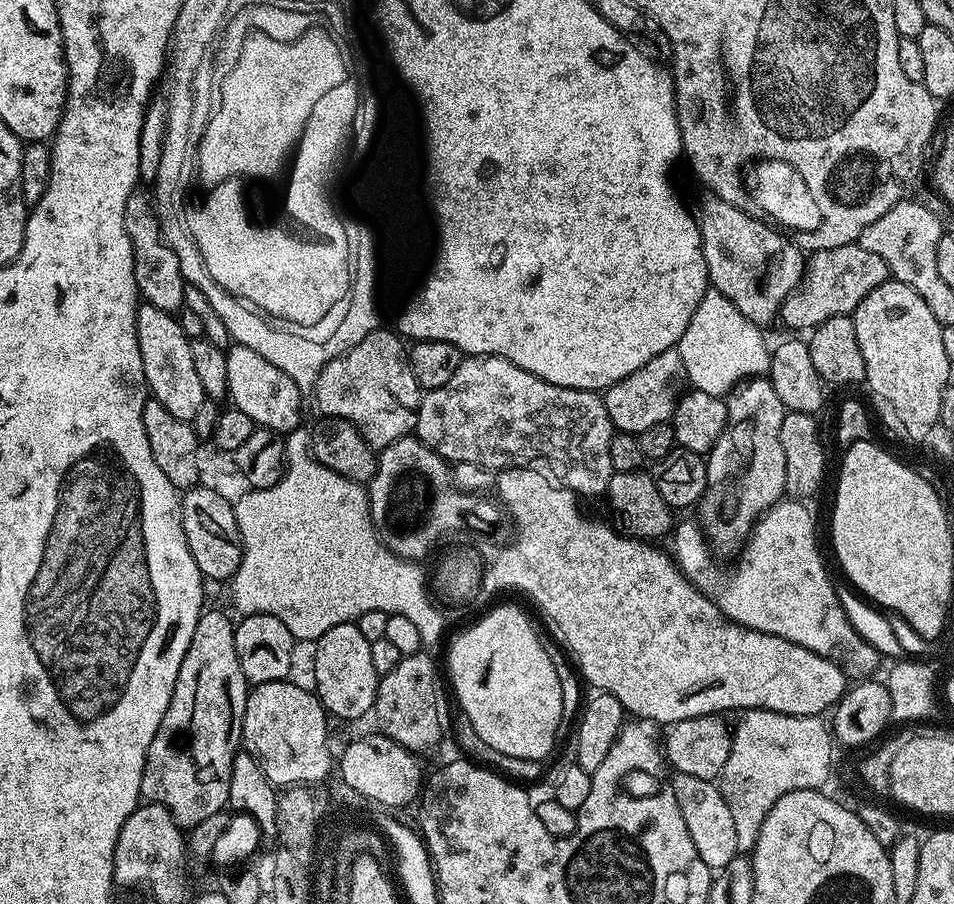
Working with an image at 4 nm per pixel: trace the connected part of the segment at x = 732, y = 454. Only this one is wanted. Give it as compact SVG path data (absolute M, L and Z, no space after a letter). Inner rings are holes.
M753 378L737 384L726 397L728 421L724 433L718 442L707 453L708 469L706 470L706 490L698 505L698 523L704 532L705 541L717 557L732 556L743 549L756 523L768 509L780 503L785 495L786 454L782 454L782 418L786 409L774 394L774 386L767 378Z

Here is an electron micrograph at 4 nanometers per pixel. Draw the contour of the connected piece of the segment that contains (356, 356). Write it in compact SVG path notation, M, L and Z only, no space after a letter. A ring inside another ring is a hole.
M375 328L351 350L325 364L314 389L321 417L350 422L368 445L377 450L389 448L415 429L422 395L408 365L409 349L405 341L386 328Z

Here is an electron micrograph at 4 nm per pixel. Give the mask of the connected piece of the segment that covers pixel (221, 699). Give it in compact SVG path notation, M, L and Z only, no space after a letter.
M211 610L201 612L198 626L194 626L194 638L178 670L178 682L174 682L170 706L146 754L146 766L140 787L141 797L145 801L163 806L185 830L206 823L211 816L218 815L228 804L232 759L236 757L242 744L240 727L250 691L248 679L242 674L242 666L238 662L238 650L234 646L235 633L234 620L226 613Z

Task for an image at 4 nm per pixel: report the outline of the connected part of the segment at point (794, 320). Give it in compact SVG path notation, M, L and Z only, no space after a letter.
M859 242L855 244L843 244L826 250L815 250L807 257L804 276L800 279L800 285L791 292L780 306L779 323L784 323L788 328L805 328L811 330L818 327L826 318L835 316L852 316L856 307L878 286L882 286L889 280L888 267L878 254L870 254Z

